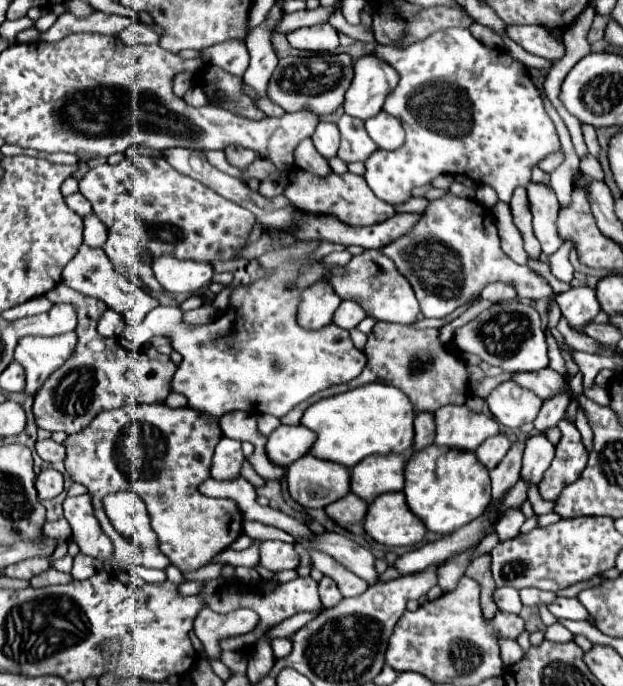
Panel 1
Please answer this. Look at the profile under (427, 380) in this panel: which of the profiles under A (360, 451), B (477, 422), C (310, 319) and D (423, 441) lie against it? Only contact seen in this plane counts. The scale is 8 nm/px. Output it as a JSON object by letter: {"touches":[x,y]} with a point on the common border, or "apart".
{"A":{"touches":[359,387]},"B":{"touches":[447,405]},"C":"apart","D":{"touches":[424,412]}}

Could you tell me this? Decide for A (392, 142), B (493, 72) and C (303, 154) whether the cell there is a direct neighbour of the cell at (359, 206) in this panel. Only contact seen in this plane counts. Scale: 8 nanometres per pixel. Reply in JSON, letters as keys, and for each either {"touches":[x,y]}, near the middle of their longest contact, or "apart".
{"A":"apart","B":{"touches":[374,193]},"C":{"touches":[312,172]}}

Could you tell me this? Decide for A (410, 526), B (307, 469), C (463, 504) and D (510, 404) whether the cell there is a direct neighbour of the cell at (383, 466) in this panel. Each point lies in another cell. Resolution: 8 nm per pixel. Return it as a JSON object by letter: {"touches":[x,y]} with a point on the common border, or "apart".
{"A":{"touches":[384,493]},"B":{"touches":[349,479]},"C":{"touches":[403,473]},"D":"apart"}

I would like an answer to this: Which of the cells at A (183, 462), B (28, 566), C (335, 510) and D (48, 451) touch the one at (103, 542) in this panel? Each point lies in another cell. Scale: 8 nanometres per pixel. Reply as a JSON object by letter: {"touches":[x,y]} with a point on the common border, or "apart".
{"A":{"touches":[100,524]},"B":"apart","C":"apart","D":"apart"}

